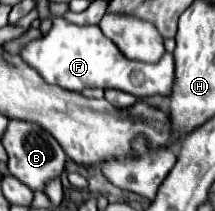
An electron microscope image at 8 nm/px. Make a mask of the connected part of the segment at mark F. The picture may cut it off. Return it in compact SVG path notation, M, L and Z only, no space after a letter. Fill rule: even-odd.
M55 18L53 28L37 38L27 42L19 54L47 84L57 84L67 90L81 92L85 88L117 88L135 94L137 98L151 96L169 96L175 84L175 66L169 52L155 66L143 62L127 60L115 50L115 44L103 36L99 26L77 26L65 18Z

